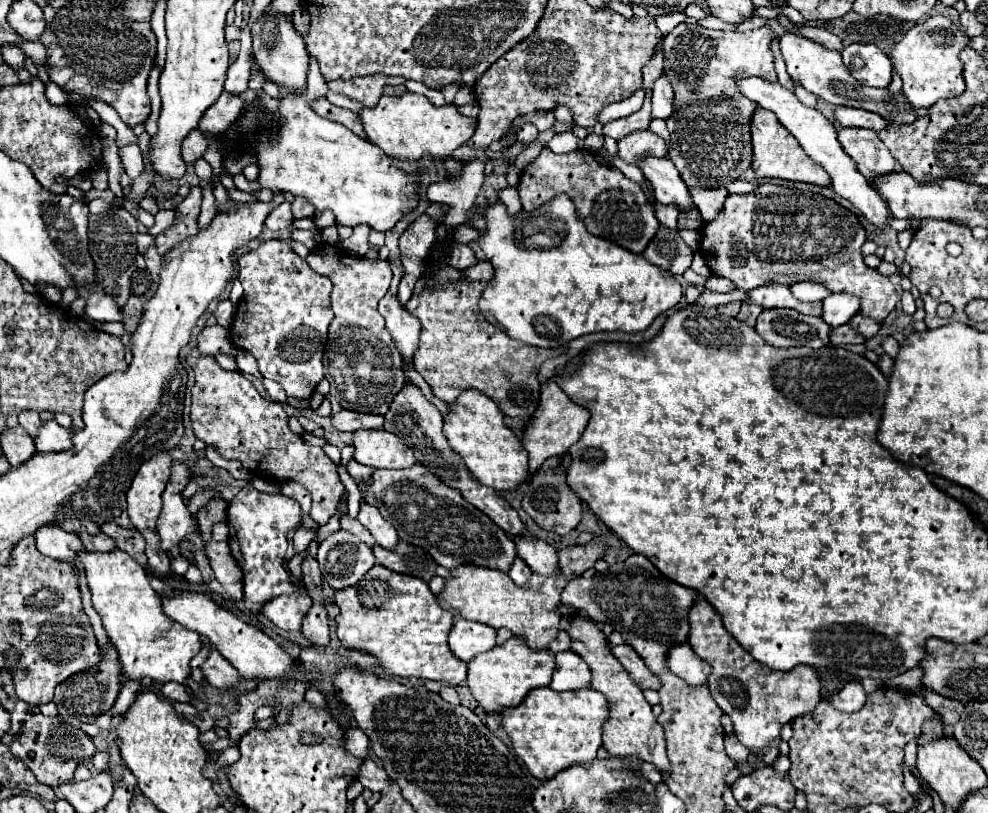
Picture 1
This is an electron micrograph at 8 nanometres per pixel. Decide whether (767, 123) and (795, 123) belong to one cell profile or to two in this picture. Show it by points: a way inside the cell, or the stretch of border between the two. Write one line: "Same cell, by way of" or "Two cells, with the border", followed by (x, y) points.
Two cells, with the border (759, 108), (775, 113), (783, 128), (786, 128), (787, 132), (790, 132), (791, 136), (798, 140), (802, 149), (812, 159)

